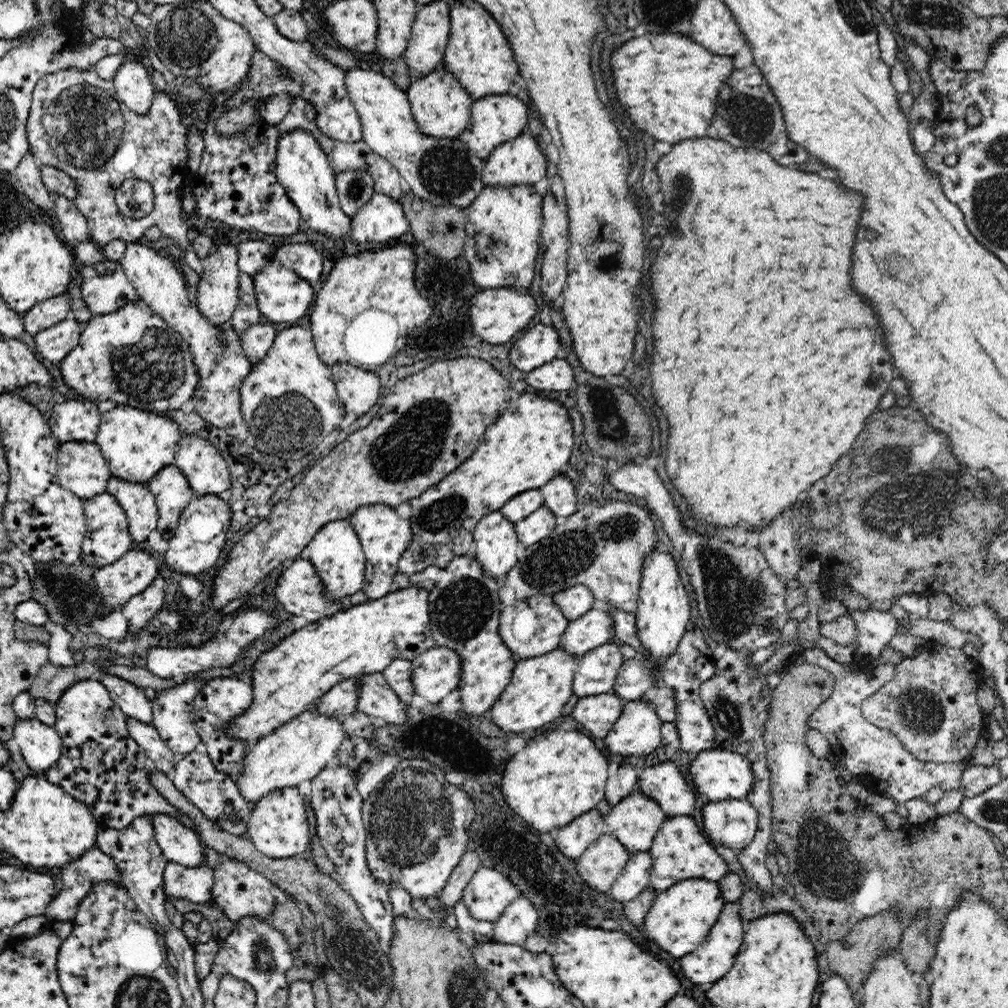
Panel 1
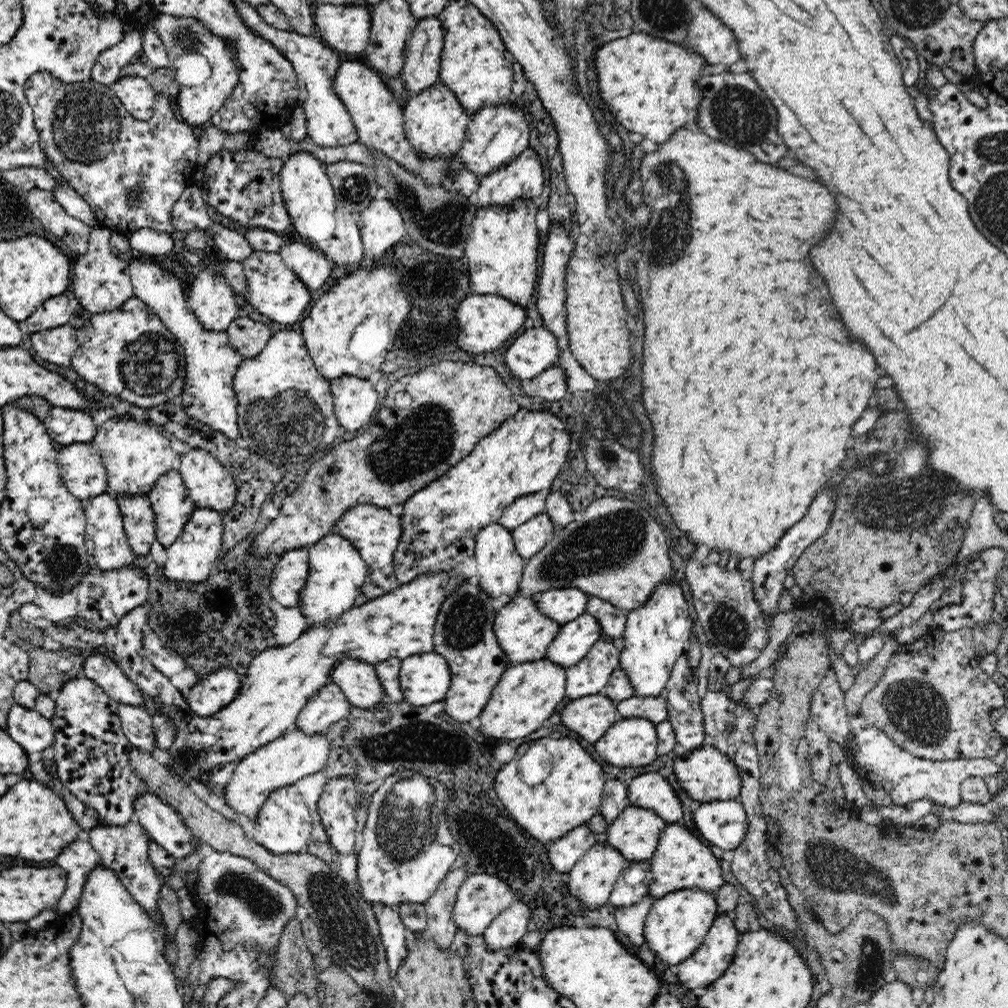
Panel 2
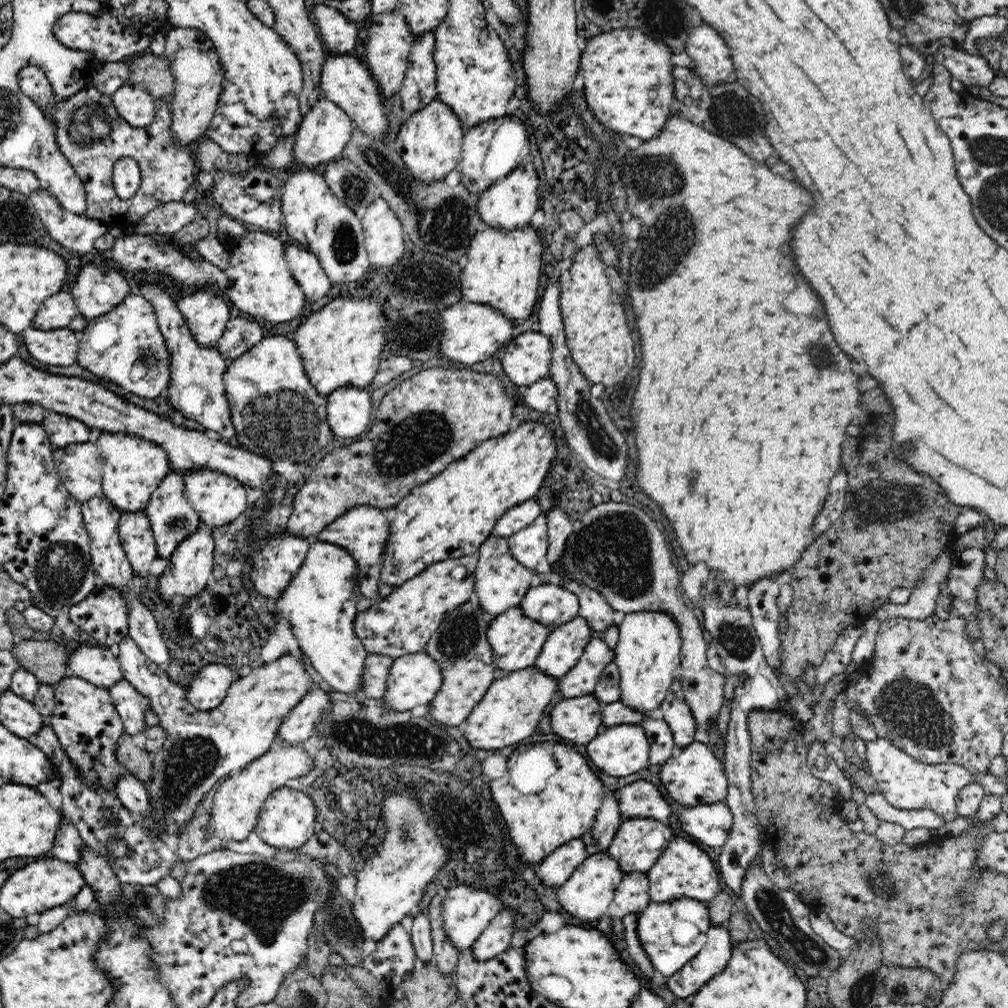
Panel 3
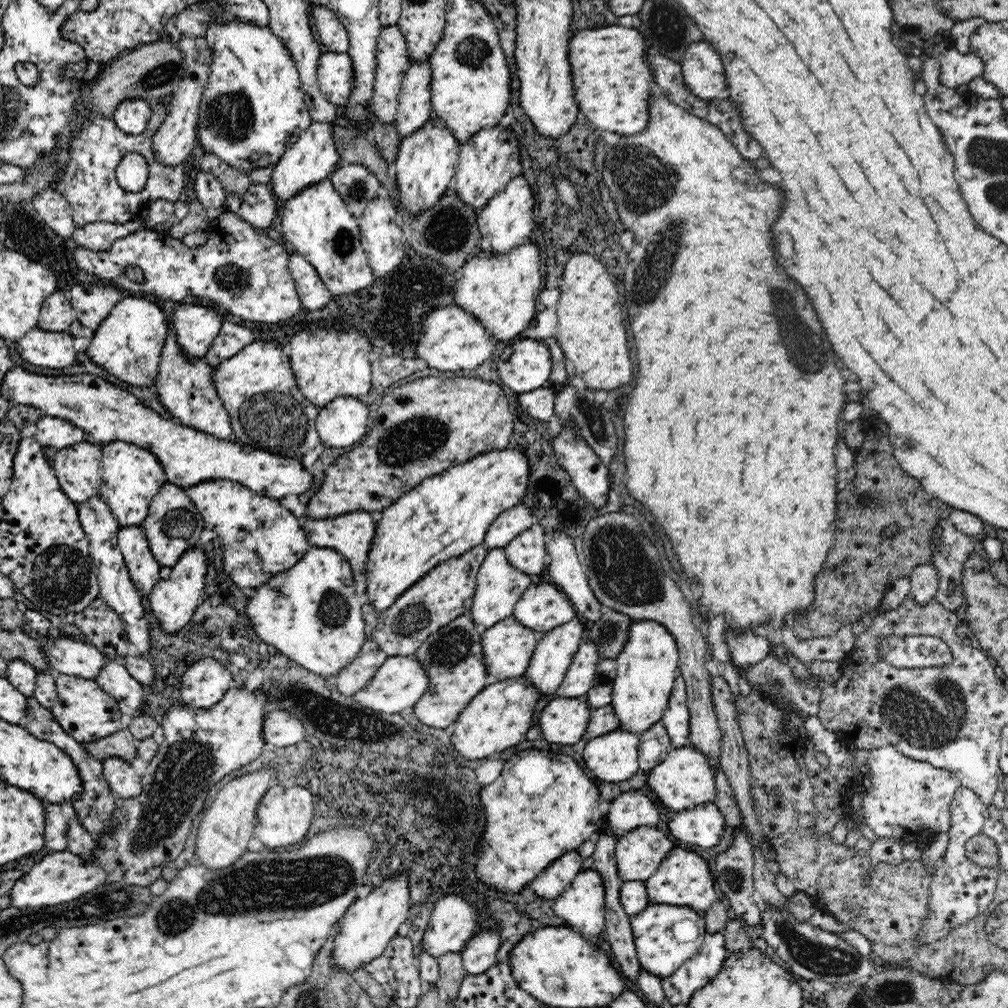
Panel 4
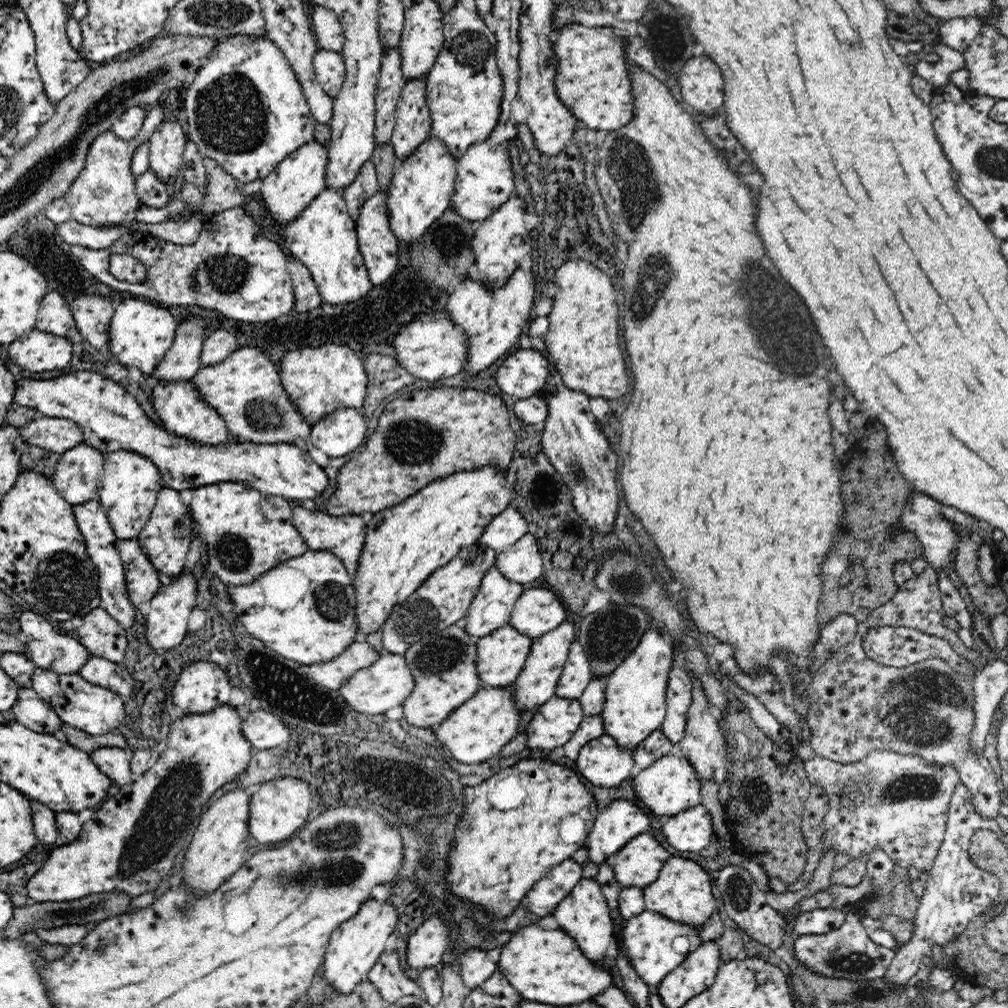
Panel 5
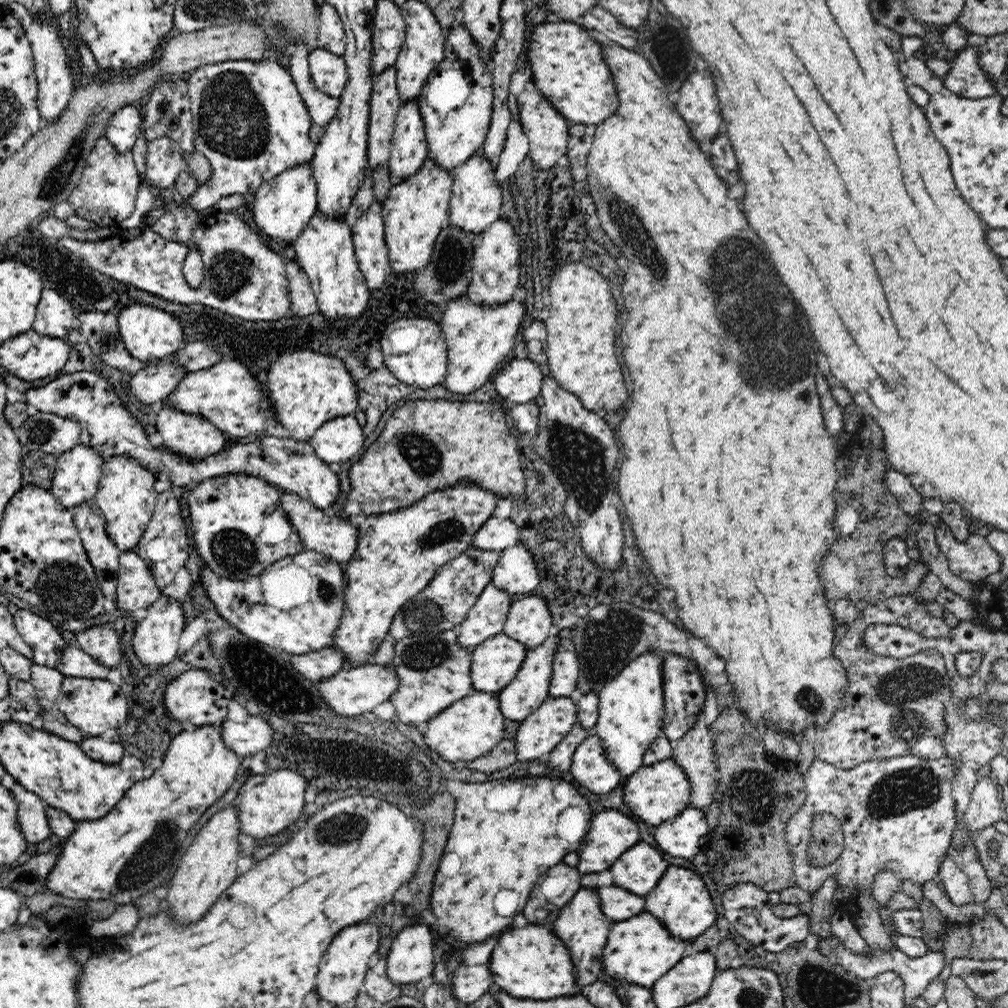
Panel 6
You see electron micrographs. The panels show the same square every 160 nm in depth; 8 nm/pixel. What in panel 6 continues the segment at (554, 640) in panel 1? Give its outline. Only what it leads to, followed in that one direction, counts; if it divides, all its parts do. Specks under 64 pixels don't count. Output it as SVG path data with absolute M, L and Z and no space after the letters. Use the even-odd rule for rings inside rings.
M504 632L471 649L471 677L475 691L499 694L522 667L527 648Z

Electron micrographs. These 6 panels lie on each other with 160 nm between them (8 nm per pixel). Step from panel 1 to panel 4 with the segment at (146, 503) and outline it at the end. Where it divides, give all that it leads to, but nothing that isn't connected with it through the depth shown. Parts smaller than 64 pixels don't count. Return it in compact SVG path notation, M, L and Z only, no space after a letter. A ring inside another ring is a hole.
M122 526L116 537L132 582L142 595L149 595L154 585L161 580L161 564L152 554L143 527Z

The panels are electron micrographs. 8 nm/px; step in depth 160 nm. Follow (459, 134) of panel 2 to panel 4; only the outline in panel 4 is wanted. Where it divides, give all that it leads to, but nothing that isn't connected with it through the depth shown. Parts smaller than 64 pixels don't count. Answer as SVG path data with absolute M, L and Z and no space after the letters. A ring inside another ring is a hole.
M433 116L424 126L401 138L396 161L396 178L403 205L414 215L429 210L453 185L460 162L461 142L444 121Z

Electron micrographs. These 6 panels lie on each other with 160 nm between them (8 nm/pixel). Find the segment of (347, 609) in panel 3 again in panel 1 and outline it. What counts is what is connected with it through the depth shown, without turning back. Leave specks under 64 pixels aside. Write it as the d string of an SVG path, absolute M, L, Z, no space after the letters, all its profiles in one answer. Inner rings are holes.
M349 519L332 520L322 526L314 538L308 543L309 560L318 571L330 599L347 598L362 588L364 572L366 570L366 557L352 523ZM383 673L360 675L357 710L376 718L383 718L387 724L407 723L407 708L388 684Z

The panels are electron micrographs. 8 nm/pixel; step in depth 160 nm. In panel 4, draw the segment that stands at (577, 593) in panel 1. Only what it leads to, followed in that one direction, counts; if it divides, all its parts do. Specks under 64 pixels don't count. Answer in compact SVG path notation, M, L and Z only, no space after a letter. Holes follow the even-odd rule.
M532 583L515 604L513 615L540 635L579 617L571 600L552 583Z

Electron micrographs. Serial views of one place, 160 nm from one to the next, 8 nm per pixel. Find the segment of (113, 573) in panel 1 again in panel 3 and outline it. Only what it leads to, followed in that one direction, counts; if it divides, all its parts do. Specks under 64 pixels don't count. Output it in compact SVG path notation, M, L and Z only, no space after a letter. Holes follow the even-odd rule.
M96 574L96 576L94 576L94 590L92 590L86 598L82 598L78 604L74 604L69 608L69 619L96 640L102 648L109 648L114 644L120 643L124 639L124 636L129 634L128 617L130 605L123 596L124 592L106 584L104 580L102 580L102 577Z

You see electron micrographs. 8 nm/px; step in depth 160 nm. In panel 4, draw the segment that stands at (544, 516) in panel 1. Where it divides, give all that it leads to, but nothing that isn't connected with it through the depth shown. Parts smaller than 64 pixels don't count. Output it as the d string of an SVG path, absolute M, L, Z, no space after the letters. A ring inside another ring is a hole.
M537 521L517 534L505 546L507 559L512 566L526 574L540 574L544 568L547 548L544 528Z

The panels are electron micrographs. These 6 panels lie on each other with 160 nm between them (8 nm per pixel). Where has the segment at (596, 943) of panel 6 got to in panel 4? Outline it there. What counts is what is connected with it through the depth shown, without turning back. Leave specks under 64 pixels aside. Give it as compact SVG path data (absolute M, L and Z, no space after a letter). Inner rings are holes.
M593 867L583 868L572 884L554 899L553 910L565 920L565 925L588 936L598 936L605 928L605 888L601 874Z

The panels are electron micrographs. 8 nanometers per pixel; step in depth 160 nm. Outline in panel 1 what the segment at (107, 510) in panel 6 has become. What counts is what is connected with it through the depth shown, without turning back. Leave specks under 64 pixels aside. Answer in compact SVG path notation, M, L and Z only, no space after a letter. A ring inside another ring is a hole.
M117 404L101 414L95 443L104 454L111 476L147 483L158 470L174 464L179 441L184 436L180 425L164 413Z

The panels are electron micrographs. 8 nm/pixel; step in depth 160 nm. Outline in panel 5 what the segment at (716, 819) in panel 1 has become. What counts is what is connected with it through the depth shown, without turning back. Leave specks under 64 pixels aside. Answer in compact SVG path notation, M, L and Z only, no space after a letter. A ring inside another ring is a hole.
M702 803L667 817L663 822L662 834L672 848L682 852L701 852L717 836L712 816Z

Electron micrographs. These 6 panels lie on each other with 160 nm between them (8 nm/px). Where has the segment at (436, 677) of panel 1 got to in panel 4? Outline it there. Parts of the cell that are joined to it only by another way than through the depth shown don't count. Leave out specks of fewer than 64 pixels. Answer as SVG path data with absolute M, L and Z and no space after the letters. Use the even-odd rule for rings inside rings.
M392 656L388 657L383 666L376 671L371 683L354 696L356 702L362 706L368 706L376 712L386 712L386 714L396 714L402 710L412 710L416 702L420 702L422 694L426 694L431 685L431 678L428 676L426 667L413 656Z

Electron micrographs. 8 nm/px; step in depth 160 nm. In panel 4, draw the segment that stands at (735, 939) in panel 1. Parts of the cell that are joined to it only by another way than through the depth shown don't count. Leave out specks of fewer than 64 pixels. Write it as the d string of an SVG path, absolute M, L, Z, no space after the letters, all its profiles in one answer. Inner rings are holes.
M722 931L707 933L698 952L676 972L661 979L665 997L673 1005L689 1003L691 996L720 972L729 954Z

